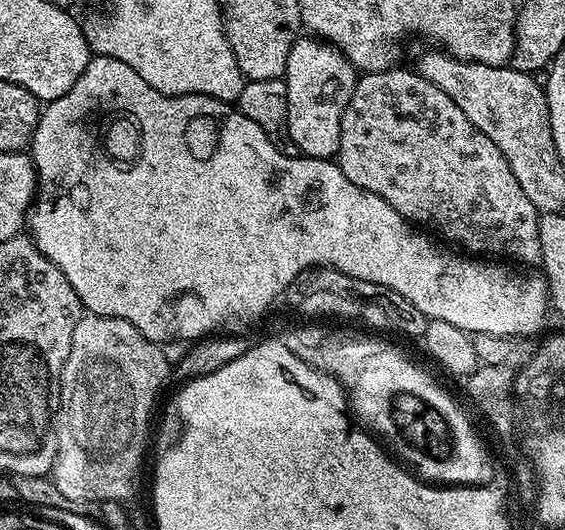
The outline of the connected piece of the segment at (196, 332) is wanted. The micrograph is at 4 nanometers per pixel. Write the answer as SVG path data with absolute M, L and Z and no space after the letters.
M92 56L85 71L81 71L77 83L73 83L73 87L69 87L69 91L56 101L46 102L39 114L35 134L31 136L29 156L35 165L37 178L37 192L29 214L29 233L36 247L63 272L65 279L69 279L88 314L125 319L133 323L133 327L137 327L145 339L156 343L195 343L220 331L238 334L246 325L253 324L278 297L280 300L284 296L289 283L298 273L316 267L336 269L345 275L353 275L353 279L365 279L369 283L389 287L397 291L397 295L409 299L409 303L413 303L413 307L417 307L417 311L430 320L453 323L453 327L461 327L472 335L488 332L489 335L497 336L532 336L538 334L538 329L543 325L543 308L548 308L549 294L542 276L515 277L511 270L514 268L506 264L460 255L442 244L434 245L426 232L397 215L397 211L393 211L393 207L389 207L381 195L373 195L373 191L365 191L349 183L334 160L285 155L272 143L269 135L265 135L265 131L261 131L261 127L257 127L257 123L253 123L253 119L245 116L234 104L196 93L176 97L165 95L149 87L149 83L145 83L145 79L141 79L141 75L137 75L129 63L121 63L121 59Z

